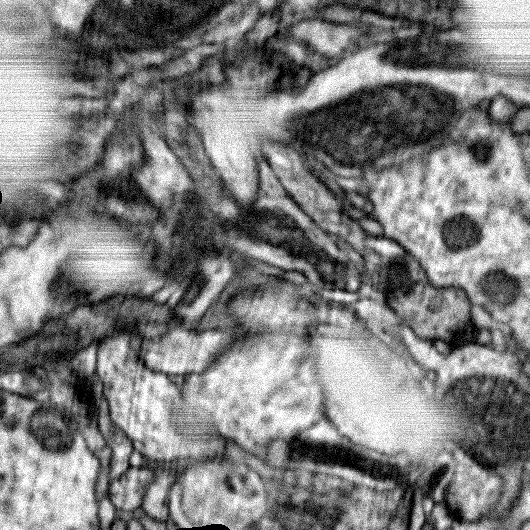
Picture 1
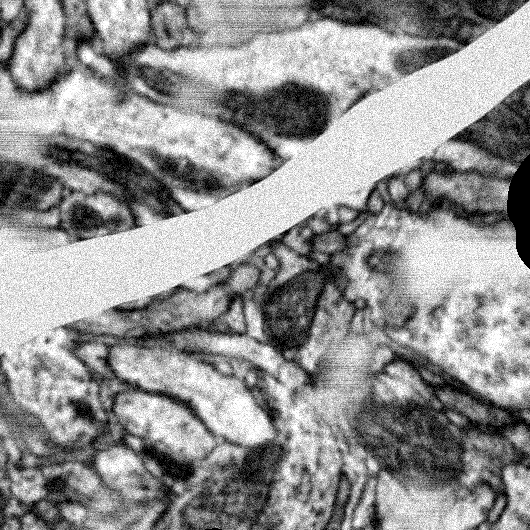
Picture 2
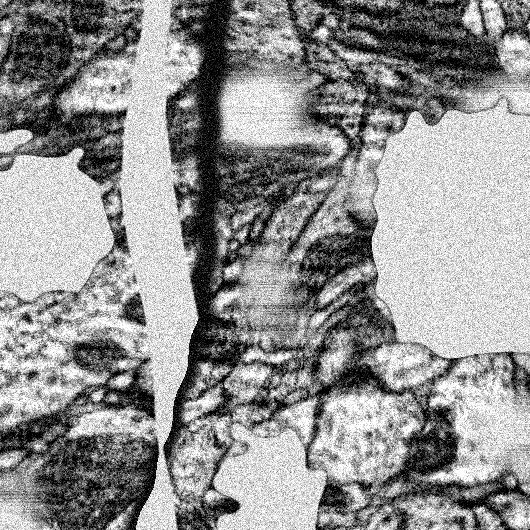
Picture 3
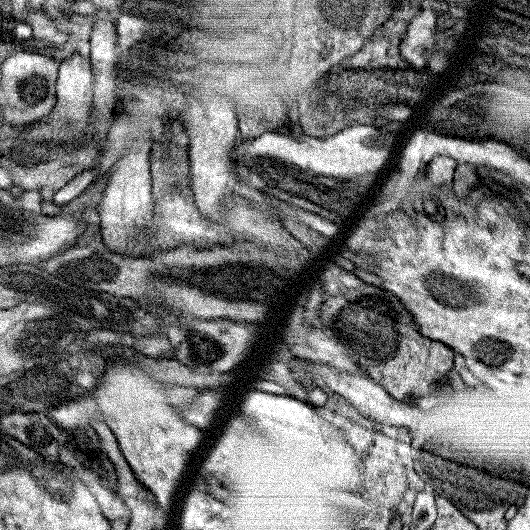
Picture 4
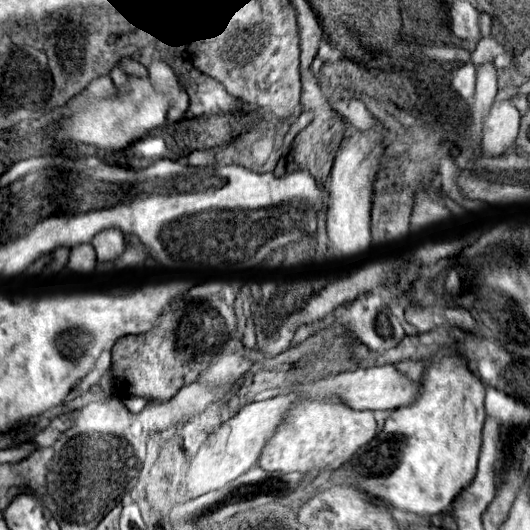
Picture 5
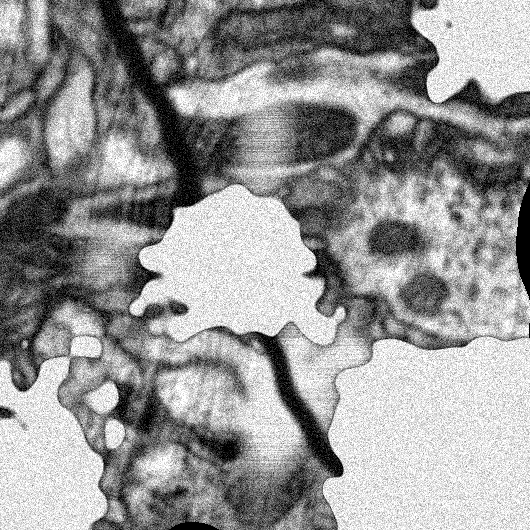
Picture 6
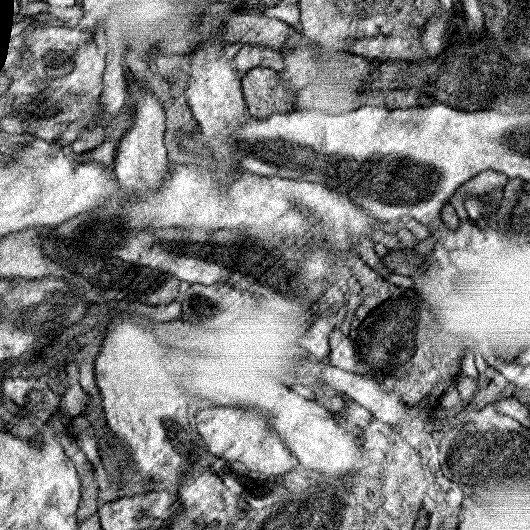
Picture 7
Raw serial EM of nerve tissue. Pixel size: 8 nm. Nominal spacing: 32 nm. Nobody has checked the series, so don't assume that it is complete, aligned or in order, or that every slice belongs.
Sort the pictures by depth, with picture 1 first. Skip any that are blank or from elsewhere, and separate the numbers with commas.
1, 3, 5, 4, 6, 7, 2

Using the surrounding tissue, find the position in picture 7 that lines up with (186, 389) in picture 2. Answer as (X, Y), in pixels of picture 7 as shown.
(259, 407)

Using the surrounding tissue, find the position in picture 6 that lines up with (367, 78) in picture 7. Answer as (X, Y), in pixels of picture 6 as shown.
(253, 33)

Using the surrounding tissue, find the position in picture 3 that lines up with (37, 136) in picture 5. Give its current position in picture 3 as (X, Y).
(45, 111)

